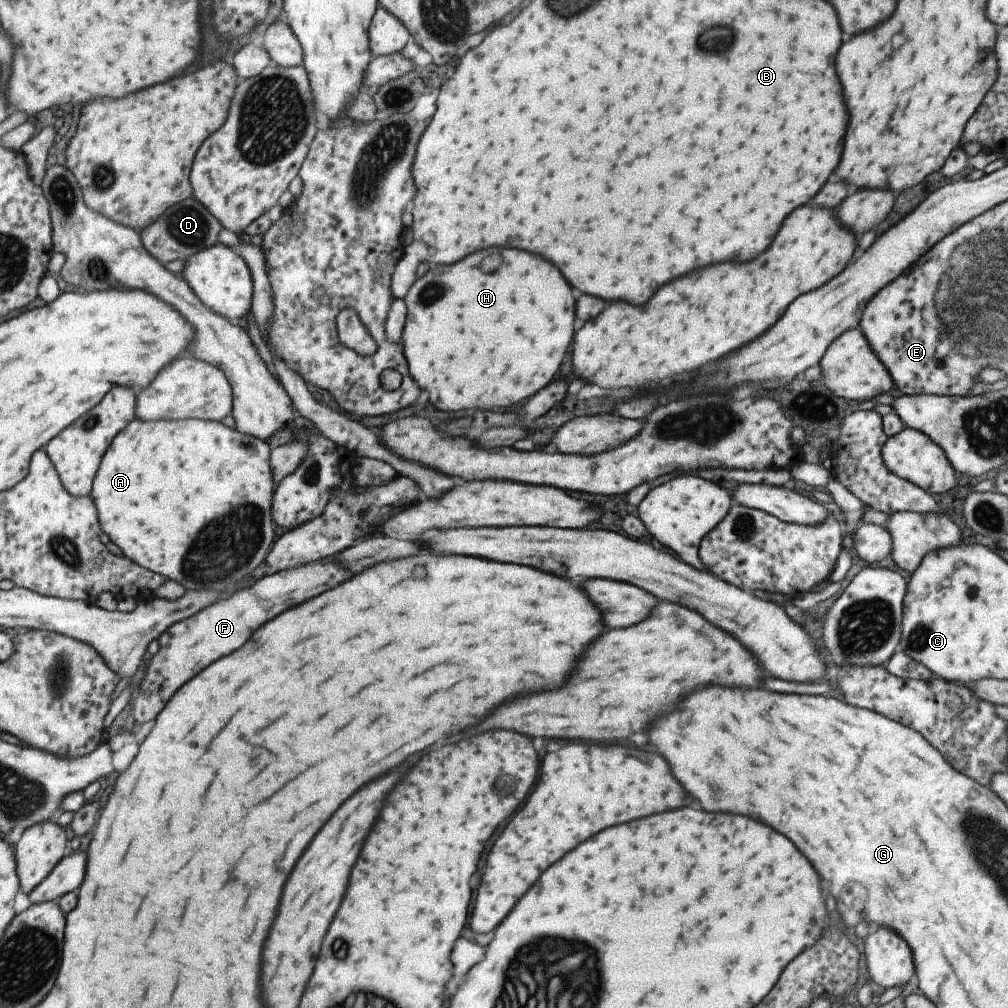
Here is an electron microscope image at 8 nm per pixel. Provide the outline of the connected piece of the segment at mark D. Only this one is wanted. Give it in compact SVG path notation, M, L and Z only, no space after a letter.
M192 196L167 208L163 214L161 214L161 218L157 218L138 232L145 252L151 258L155 258L157 262L164 265L172 260L185 260L191 254L195 254L197 250L218 242L217 232L219 232L221 224L205 210L205 206L201 206Z

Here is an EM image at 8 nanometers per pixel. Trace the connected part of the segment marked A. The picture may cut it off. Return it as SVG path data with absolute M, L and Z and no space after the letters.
M177 419L169 420L169 422L163 422L163 420L139 422L139 420L133 420L105 448L92 482L89 495L93 499L99 526L107 534L107 538L121 550L123 557L129 558L141 568L174 580L177 584L181 584L185 591L228 590L235 582L243 580L243 576L250 576L251 570L264 562L273 542L273 536L275 536L273 519L270 515L273 494L272 474L269 466L270 449L271 447L266 442L247 437L246 434L241 434L234 428L228 428L219 421Z

